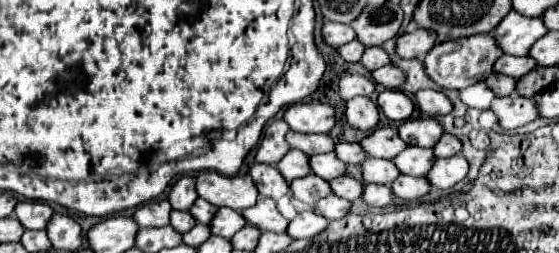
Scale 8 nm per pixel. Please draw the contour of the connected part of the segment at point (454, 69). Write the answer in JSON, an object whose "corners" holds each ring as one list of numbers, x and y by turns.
{"corners":[[492,33,488,35,472,35,468,39,452,39,448,43,436,43,432,47,432,51,426,55,424,65,426,65,426,73,428,77,438,83,442,89,466,89,470,85,476,85,484,79,488,79,488,75,492,75,492,63,496,63,496,59,500,59,502,51,500,47,496,47]]}

